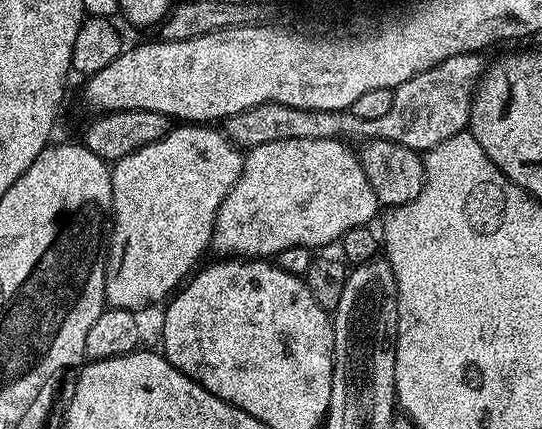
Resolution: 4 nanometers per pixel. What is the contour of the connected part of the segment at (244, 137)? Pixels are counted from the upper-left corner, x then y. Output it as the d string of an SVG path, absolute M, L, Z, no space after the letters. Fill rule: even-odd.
M478 53L452 55L452 59L444 59L444 63L436 63L436 67L408 79L408 83L400 83L397 89L393 90L392 107L380 119L357 118L351 111L344 109L316 111L265 101L256 107L225 118L224 132L235 145L246 151L260 147L260 143L276 143L276 139L351 139L350 137L384 139L407 145L409 149L425 151L436 147L436 143L444 143L444 139L452 139L452 135L463 132L469 126L474 95L484 76L484 65L482 69L480 58Z

